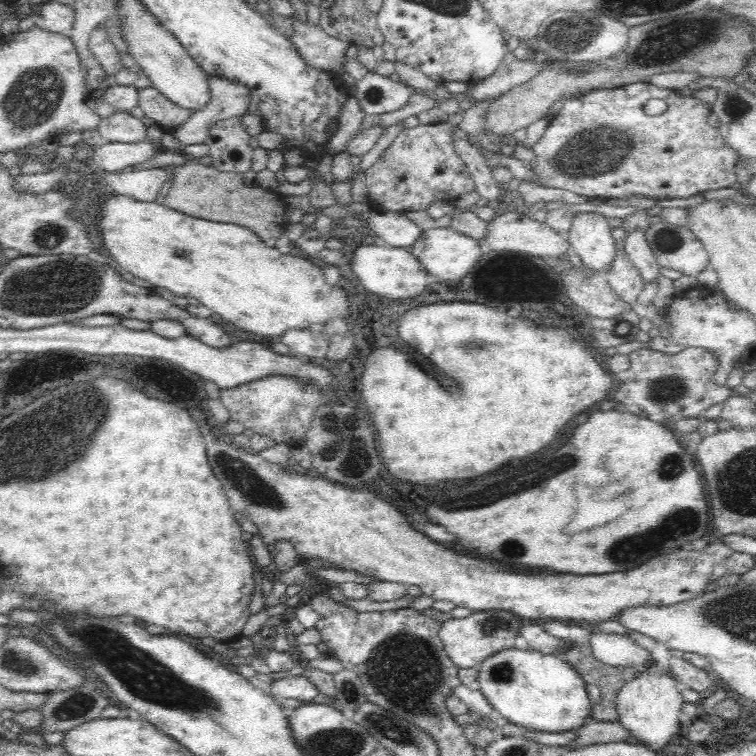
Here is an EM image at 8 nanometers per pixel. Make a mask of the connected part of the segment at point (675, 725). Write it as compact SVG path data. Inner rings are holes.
M652 666L648 670L641 670L637 678L618 692L615 700L617 722L627 731L628 736L638 740L638 744L654 753L660 752L668 744L677 741L682 704L681 691L671 672L658 672Z

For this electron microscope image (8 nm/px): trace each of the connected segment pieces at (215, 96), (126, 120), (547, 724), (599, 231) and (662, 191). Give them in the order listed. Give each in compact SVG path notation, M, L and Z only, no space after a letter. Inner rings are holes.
M209 78L210 98L202 108L192 114L172 130L178 148L186 148L192 144L208 141L212 129L223 120L240 117L248 110L250 91L246 86L232 82L226 78Z
M114 111L107 118L100 119L96 132L103 142L130 144L147 140L146 128L141 119L130 113Z
M502 650L490 656L478 669L482 694L501 716L520 730L563 733L580 730L592 718L593 702L588 699L585 681L573 667L552 654Z
M600 213L575 215L569 234L571 255L590 273L606 274L612 266L617 248L608 225L608 218Z
M637 82L628 86L589 92L584 96L568 100L563 104L563 108L560 110L558 116L550 122L543 136L533 146L536 161L529 165L534 169L534 174L540 179L538 184L544 187L560 188L580 196L588 198L594 197L600 200L639 195L654 198L660 202L663 199L686 199L697 194L703 194L709 190L732 187L737 183L735 175L737 154L726 145L726 141L722 138L720 131L708 123L708 114L710 114L711 109L712 106L696 99L694 96L682 96L677 91L656 87L650 82ZM650 98L660 98L660 100L664 100L667 104L666 111L660 115L648 115L642 108L644 108L644 104L646 104L646 101L650 100Z

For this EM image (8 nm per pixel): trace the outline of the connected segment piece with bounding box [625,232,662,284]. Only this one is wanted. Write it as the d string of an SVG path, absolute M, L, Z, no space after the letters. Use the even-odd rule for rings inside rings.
M632 232L627 235L625 251L630 262L638 269L644 284L656 283L661 276L662 267L650 249L643 232Z

